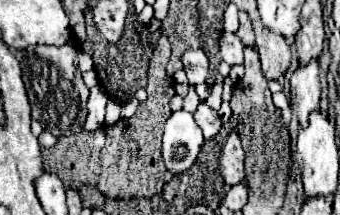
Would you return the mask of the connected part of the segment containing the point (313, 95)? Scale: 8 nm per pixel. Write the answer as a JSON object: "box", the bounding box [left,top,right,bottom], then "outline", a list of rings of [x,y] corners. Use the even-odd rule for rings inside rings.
{"box":[290,59,320,127],"outline":[[[312,59],[308,65],[300,65],[290,79],[290,105],[298,117],[300,127],[308,125],[308,115],[318,111],[320,103],[320,79],[318,61]]]}

